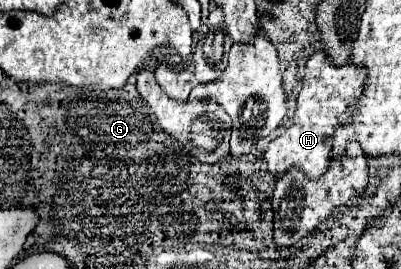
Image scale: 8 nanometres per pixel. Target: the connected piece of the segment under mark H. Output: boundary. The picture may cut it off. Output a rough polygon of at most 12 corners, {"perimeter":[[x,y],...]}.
{"perimeter":[[325,53],[305,65],[293,125],[265,151],[269,173],[329,169],[339,117],[365,71]]}

